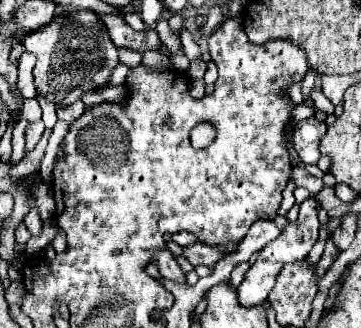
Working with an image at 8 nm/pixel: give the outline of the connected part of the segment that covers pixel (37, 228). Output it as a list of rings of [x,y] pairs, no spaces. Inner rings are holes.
[[[32,208],[32,210],[26,214],[24,224],[26,224],[26,228],[32,232],[32,236],[40,236],[40,234],[42,234],[42,220],[40,220],[36,208]]]

